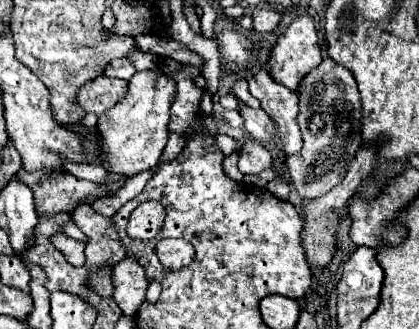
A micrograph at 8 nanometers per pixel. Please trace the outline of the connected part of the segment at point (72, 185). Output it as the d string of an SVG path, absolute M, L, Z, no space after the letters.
M21 167L17 173L19 181L23 181L35 195L35 211L37 215L55 215L61 211L71 213L79 199L87 195L105 193L103 187L91 181L77 179L71 173L63 173L63 177L39 177L39 173L25 173Z

